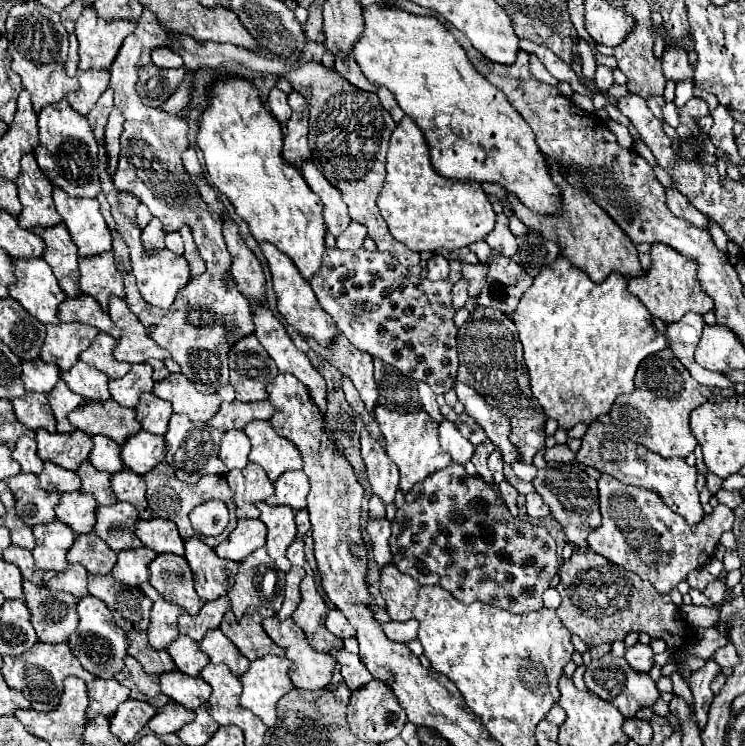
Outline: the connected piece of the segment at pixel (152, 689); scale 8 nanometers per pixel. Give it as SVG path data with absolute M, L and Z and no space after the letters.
M129 656L125 660L125 670L121 670L121 674L117 674L117 680L119 680L119 684L123 684L125 688L131 690L133 700L149 702L153 708L161 708L169 702L169 696L161 694L159 678L145 674L143 666L133 656Z

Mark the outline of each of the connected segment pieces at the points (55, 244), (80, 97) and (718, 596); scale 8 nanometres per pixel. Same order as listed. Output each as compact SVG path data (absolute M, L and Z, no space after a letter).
M57 224L49 230L41 228L35 230L35 234L39 234L45 244L47 250L43 254L43 260L51 266L53 274L57 276L59 284L63 286L63 292L71 298L77 298L81 294L79 288L79 254L77 254L77 246L73 244L69 230L65 224Z
M79 70L77 80L79 80L79 90L69 94L67 100L73 110L87 116L91 108L95 106L95 102L99 100L99 96L107 90L109 72L107 70L85 70L85 72Z
M713 580L713 582L705 588L703 594L705 594L709 600L713 600L713 604L721 606L721 604L729 598L729 588L727 588L725 580Z

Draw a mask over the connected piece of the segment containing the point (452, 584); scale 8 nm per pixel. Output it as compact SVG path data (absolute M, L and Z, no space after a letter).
M457 462L429 474L425 482L417 482L417 486L405 494L405 504L397 510L393 520L391 550L393 564L401 572L413 576L419 584L441 586L461 602L481 600L513 614L543 608L541 596L559 570L555 540L549 530L541 524L529 524L515 518L503 502L497 486L491 486L481 476L467 474L465 466L459 466Z

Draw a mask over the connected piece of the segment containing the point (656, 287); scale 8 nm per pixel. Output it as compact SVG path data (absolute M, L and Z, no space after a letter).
M661 242L651 244L651 268L639 278L629 278L629 292L663 322L675 322L689 310L705 314L713 308L711 296L701 290L701 282L697 280L697 262Z

